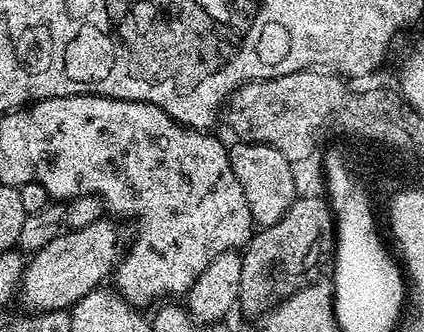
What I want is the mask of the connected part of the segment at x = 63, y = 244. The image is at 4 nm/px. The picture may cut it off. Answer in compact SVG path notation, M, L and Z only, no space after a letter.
M101 219L90 223L90 227L73 229L61 233L54 243L46 243L42 251L38 251L24 266L24 277L20 281L18 301L25 305L25 310L49 313L51 309L71 310L76 302L81 301L87 293L92 293L97 287L103 286L115 270L121 256L120 233L116 230L117 222L112 219Z

